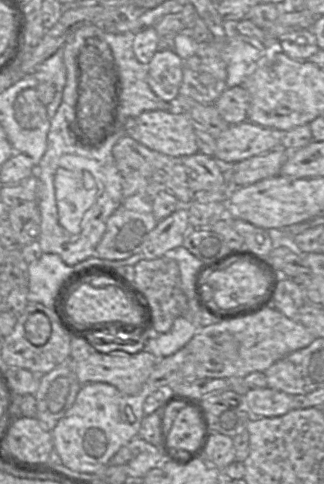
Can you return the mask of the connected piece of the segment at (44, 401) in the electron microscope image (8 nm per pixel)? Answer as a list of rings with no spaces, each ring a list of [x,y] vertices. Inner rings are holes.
[[[67,364],[41,376],[40,386],[34,394],[36,418],[52,432],[56,423],[75,402],[81,386],[76,373]]]

